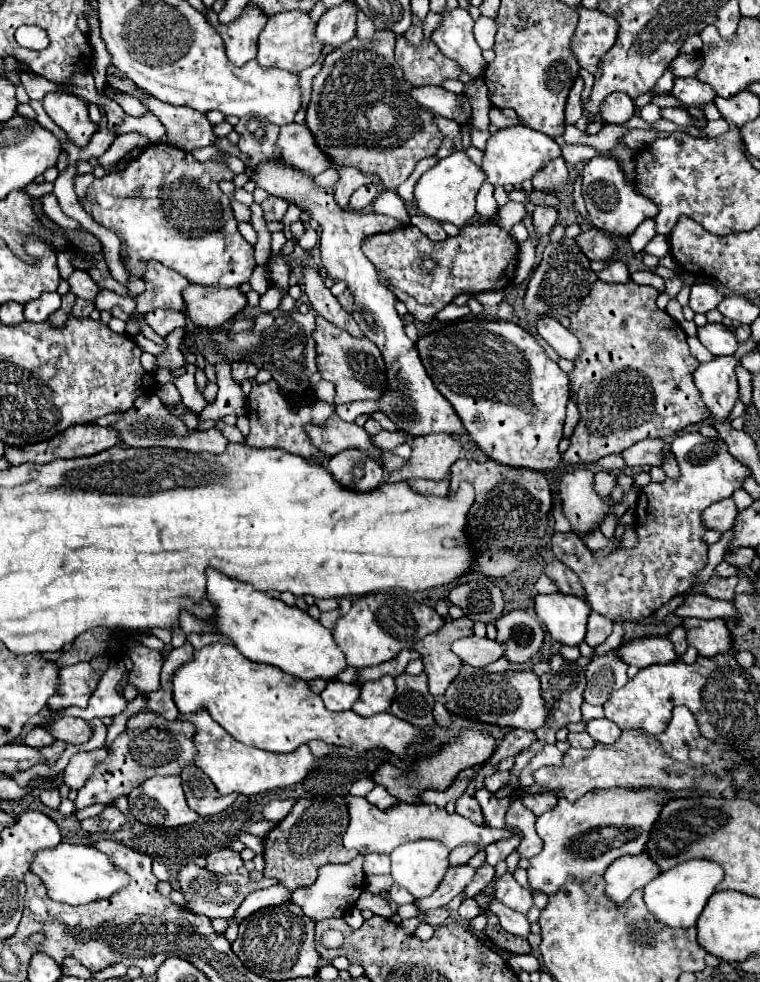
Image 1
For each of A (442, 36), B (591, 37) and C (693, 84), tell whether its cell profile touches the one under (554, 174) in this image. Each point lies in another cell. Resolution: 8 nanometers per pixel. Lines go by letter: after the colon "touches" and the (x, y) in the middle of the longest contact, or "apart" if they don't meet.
A: apart
B: apart
C: apart

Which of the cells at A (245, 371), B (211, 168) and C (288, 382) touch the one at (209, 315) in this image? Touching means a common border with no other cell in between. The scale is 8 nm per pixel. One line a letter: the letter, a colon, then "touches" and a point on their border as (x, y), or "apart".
A: apart
B: touches (214, 285)
C: touches (208, 328)

